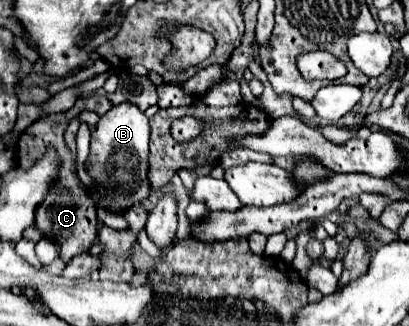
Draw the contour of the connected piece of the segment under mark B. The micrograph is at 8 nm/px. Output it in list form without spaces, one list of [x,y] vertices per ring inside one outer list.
[[[119,103],[111,107],[97,123],[91,139],[91,167],[89,175],[95,179],[95,189],[103,197],[103,203],[113,213],[121,215],[121,211],[129,209],[135,203],[141,203],[149,197],[149,181],[147,181],[147,155],[149,155],[149,117],[133,103]]]

